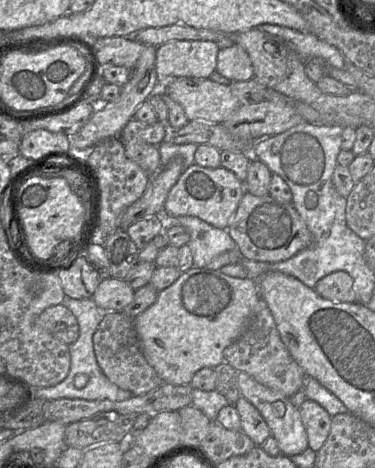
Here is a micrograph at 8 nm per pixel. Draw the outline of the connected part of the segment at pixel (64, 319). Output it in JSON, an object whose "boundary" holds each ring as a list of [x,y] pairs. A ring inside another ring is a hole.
{"boundary":[[[63,304],[46,308],[36,318],[36,325],[67,345],[74,343],[79,337],[78,321]]]}

